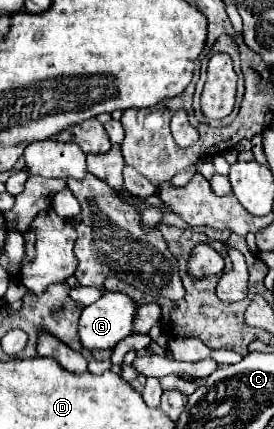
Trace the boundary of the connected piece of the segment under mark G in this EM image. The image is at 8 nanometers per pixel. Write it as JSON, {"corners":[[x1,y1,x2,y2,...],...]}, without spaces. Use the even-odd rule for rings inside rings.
{"corners":[[106,291,96,303,84,307,80,315,80,339,90,351,112,349,118,341,134,335,138,305,120,291]]}

